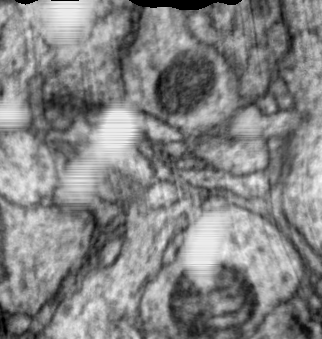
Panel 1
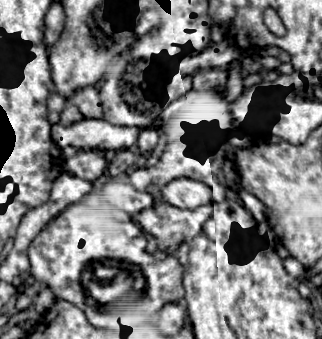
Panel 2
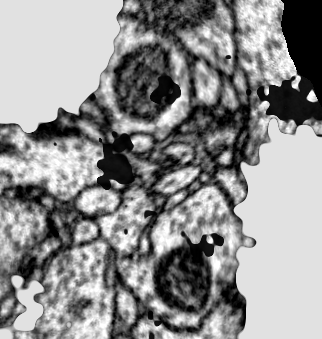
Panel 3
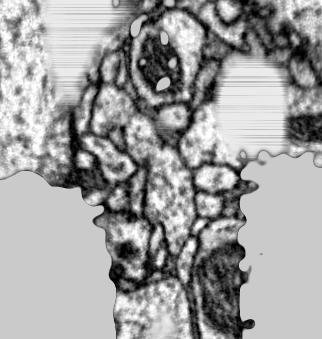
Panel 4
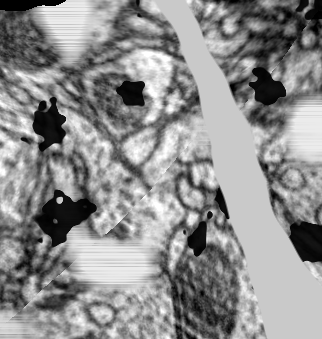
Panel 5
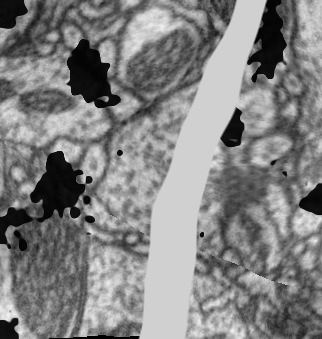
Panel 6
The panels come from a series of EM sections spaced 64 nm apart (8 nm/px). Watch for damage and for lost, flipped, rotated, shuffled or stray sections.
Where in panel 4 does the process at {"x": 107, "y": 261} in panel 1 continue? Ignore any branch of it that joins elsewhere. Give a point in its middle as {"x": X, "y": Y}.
{"x": 210, "y": 206}

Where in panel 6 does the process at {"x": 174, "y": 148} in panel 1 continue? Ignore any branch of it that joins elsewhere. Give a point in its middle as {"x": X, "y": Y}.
{"x": 125, "y": 106}

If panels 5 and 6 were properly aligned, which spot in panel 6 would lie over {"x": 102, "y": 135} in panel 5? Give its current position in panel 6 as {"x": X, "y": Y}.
{"x": 171, "y": 98}

